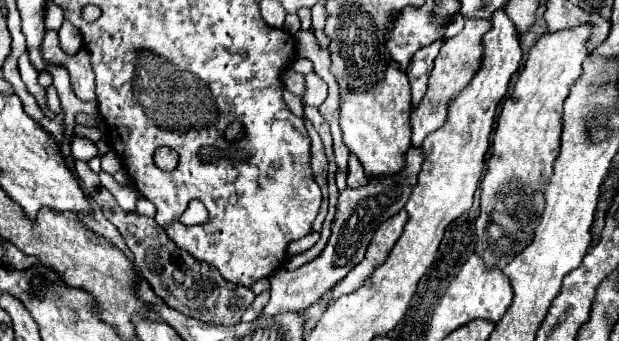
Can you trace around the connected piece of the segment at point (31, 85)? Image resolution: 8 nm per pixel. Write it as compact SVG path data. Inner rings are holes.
M27 52L19 58L19 72L21 72L21 78L23 78L27 90L37 98L37 102L43 106L45 114L47 114L47 116L55 116L51 110L45 108L45 88L41 88L41 86L37 84L37 76L39 76L39 72L29 64L29 54L27 54Z

